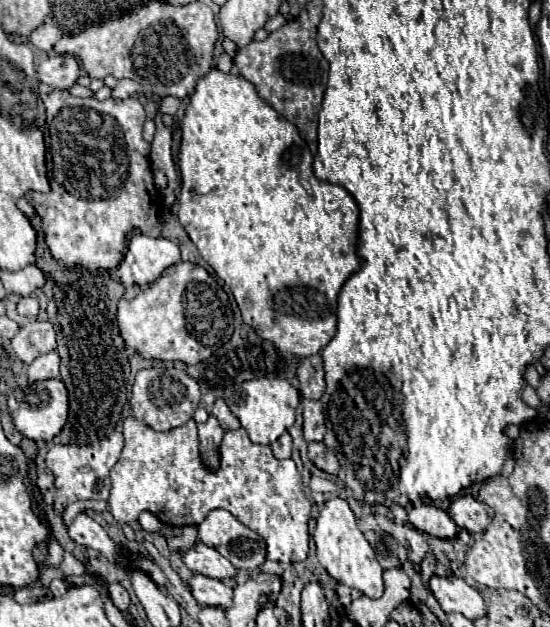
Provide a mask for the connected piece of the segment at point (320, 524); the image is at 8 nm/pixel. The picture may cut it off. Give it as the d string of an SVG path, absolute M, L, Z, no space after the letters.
M331 498L325 502L317 518L313 540L317 544L317 560L329 572L331 578L335 578L337 582L349 588L359 590L369 598L379 598L383 594L383 578L381 578L383 570L375 560L375 552L365 540L365 536L361 534L357 526L357 518L345 500Z

